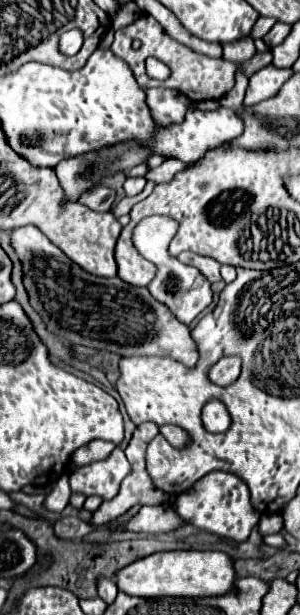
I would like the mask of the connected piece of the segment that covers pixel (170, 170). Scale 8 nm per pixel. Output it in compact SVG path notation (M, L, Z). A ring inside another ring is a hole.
M167 158L161 166L157 166L157 168L153 168L151 170L151 180L155 180L157 184L161 184L161 182L169 182L177 172L181 172L183 170L183 162L181 160L177 160L177 158Z

